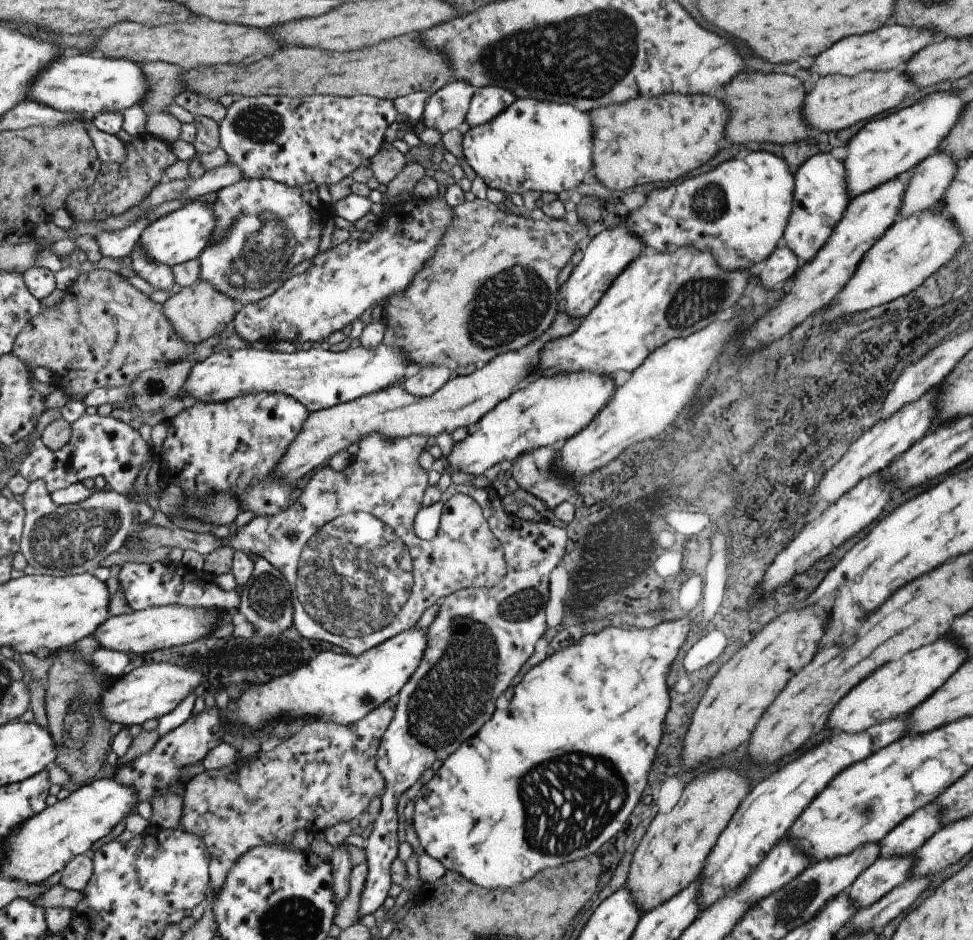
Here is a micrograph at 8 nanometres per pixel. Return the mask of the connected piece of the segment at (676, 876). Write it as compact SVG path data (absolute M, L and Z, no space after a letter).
M736 770L700 774L668 814L657 814L634 853L625 887L642 914L664 904L701 876L708 853L749 793L748 780Z

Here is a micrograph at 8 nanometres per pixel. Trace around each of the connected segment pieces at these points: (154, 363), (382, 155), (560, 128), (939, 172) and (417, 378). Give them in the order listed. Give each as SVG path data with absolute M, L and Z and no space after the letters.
M94 269L93 271L80 274L75 283L66 289L66 294L62 299L62 302L54 305L53 307L41 309L36 316L33 316L28 321L28 324L26 324L26 326L22 329L22 332L20 332L20 334L16 337L12 353L14 353L17 357L20 357L30 368L32 368L32 370L38 366L44 366L44 368L50 369L54 374L53 383L56 384L58 388L66 389L68 392L72 392L72 400L82 401L91 390L97 388L128 387L141 372L163 367L170 363L186 360L186 356L194 352L194 346L195 345L193 344L184 342L176 334L172 323L164 316L163 304L154 303L150 300L150 298L148 298L148 295L136 289L119 273L109 270Z
M385 142L369 164L380 183L388 186L408 166L404 153Z
M516 99L507 109L486 124L470 127L463 134L463 156L488 188L502 190L504 195L524 194L528 190L554 192L575 190L592 168L592 127L589 114L566 103Z
M940 152L915 165L900 203L899 219L932 210L945 197L956 169L957 164L949 154Z
M442 365L422 367L415 375L405 379L401 386L405 391L417 397L432 396L448 382L454 373Z

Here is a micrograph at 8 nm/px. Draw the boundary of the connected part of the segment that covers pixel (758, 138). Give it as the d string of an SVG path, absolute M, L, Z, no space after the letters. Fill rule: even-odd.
M760 72L736 74L736 80L728 82L722 94L724 104L728 104L728 110L732 112L726 126L726 138L730 138L734 144L776 142L776 148L790 142L798 142L802 138L809 138L814 133L801 115L806 94L802 82L794 76L780 76L780 74L774 76L774 74L760 74ZM744 100L746 100L746 108L742 108Z

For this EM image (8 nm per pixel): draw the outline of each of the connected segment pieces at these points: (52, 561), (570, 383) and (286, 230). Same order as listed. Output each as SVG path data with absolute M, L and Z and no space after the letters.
M38 478L38 480L30 481L26 492L23 494L21 504L24 507L25 515L19 551L27 560L27 564L34 568L35 574L63 577L64 575L72 576L92 572L112 552L124 550L125 541L136 526L132 516L136 504L127 496L116 492L110 487L104 488L102 491L96 491L85 501L57 505L52 500L44 480Z
M588 371L577 373L560 373L551 377L533 379L524 388L512 393L506 400L499 402L490 412L487 412L476 424L468 427L467 436L453 444L452 450L446 457L442 456L437 461L436 468L440 470L440 464L448 462L449 468L456 473L463 472L473 477L484 474L494 464L501 463L505 467L512 464L525 452L535 448L549 447L556 440L568 440L577 435L583 428L592 422L592 419L602 410L602 407L611 400L616 390L613 376L600 375Z
M244 177L236 184L221 188L217 200L210 204L216 212L215 230L205 250L198 255L200 278L244 305L273 295L290 278L296 264L313 259L319 253L322 230L330 218L334 220L333 210L319 197L318 187L316 183L289 187L272 179Z

